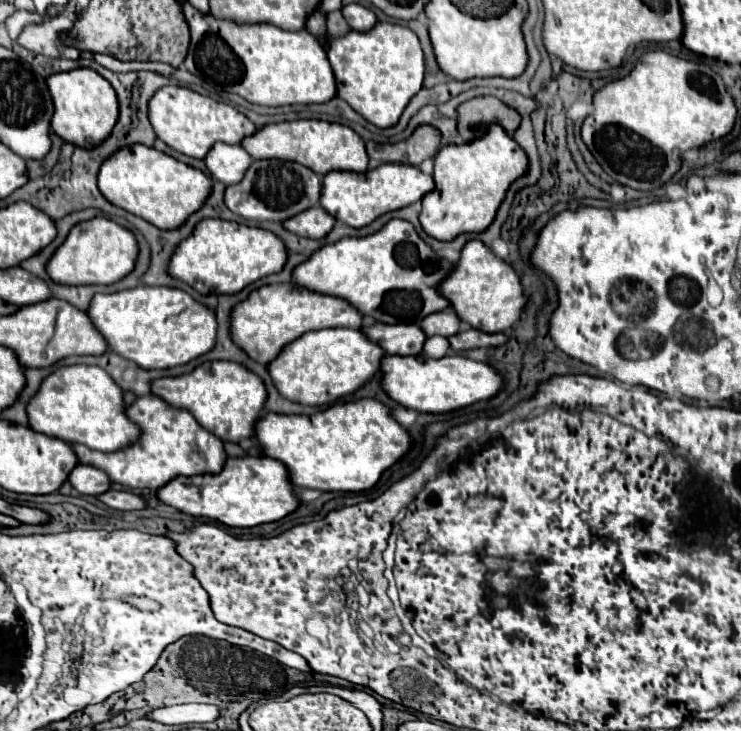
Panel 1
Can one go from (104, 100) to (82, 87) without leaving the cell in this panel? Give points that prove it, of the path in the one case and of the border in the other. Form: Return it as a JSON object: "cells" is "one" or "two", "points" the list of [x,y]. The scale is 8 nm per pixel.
{"cells":"one","points":[[94,91]]}

